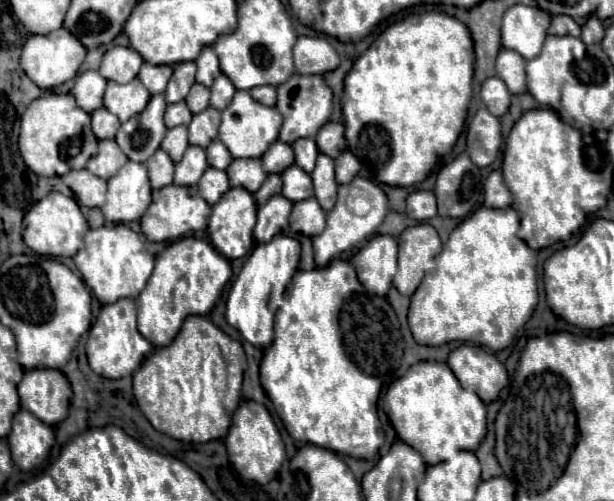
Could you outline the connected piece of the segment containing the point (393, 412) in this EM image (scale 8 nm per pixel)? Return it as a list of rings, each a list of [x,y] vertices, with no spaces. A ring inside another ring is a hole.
[[[423,360],[413,364],[405,376],[387,388],[385,410],[399,440],[419,450],[427,464],[445,462],[457,450],[475,452],[487,432],[483,400],[475,392],[465,390],[445,362]]]

